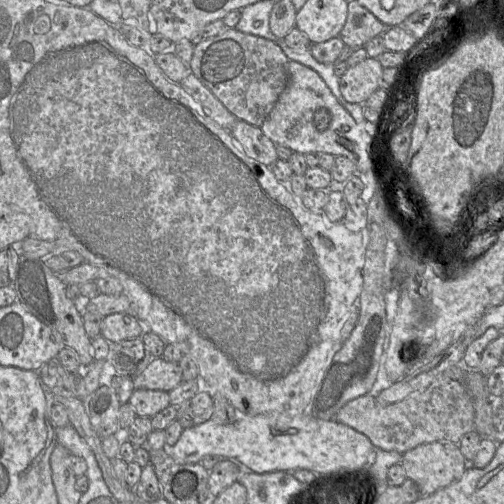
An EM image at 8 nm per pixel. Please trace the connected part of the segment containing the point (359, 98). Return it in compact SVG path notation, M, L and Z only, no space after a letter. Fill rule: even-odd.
M371 57L349 67L340 77L340 91L345 100L349 103L364 104L379 89L383 69L379 60Z

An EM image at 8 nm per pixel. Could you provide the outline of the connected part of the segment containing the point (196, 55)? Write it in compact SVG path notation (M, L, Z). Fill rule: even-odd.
M226 28L215 37L194 42L188 67L236 119L260 127L289 83L289 61L276 43Z

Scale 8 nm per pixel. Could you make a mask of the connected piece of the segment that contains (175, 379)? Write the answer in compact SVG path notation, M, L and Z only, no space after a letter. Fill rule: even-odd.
M155 357L138 374L133 377L135 389L157 389L171 391L183 380L183 373L179 363Z

